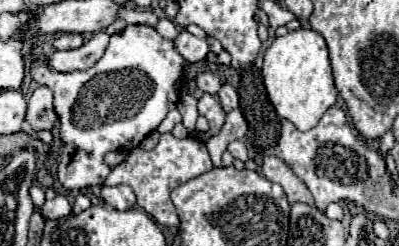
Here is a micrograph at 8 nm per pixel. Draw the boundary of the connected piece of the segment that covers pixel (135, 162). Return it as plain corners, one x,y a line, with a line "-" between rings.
165,133
161,135
159,145
153,151
143,151
141,147
133,149
133,153
129,153
129,157
109,173
109,177
105,179
105,185
121,185
121,183
131,185
137,195
137,205
141,209
145,209
157,223
167,227
177,227
179,219
169,193
175,187
211,169
213,169
213,163
203,141
199,141
197,137
175,139
171,133

